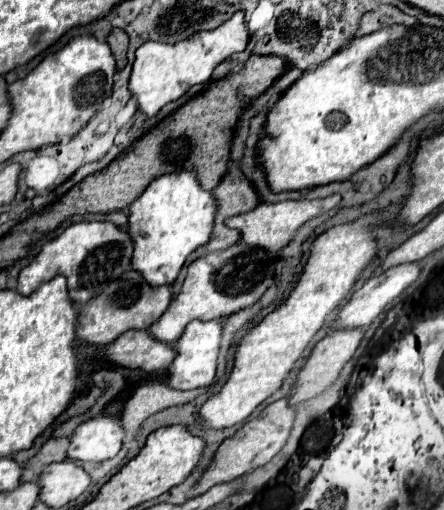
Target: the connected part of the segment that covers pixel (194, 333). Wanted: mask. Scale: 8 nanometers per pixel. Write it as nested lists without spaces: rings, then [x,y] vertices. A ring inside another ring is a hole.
[[[212,320],[212,322],[192,322],[184,330],[184,336],[176,342],[176,360],[172,362],[172,368],[168,368],[170,378],[168,384],[172,388],[180,390],[190,390],[190,388],[200,388],[200,386],[210,386],[216,376],[216,366],[218,366],[218,350],[222,342],[222,322]]]

